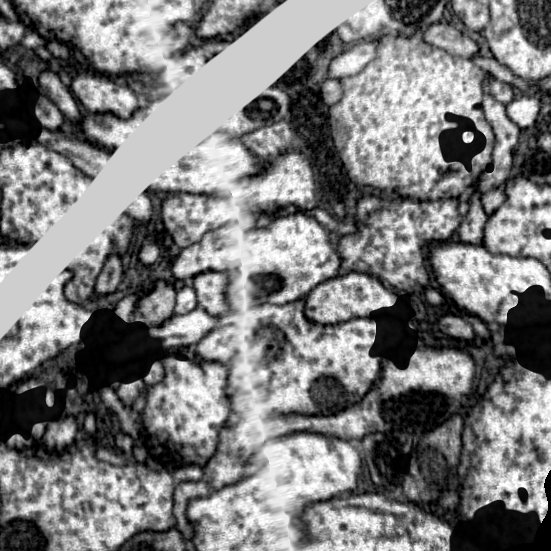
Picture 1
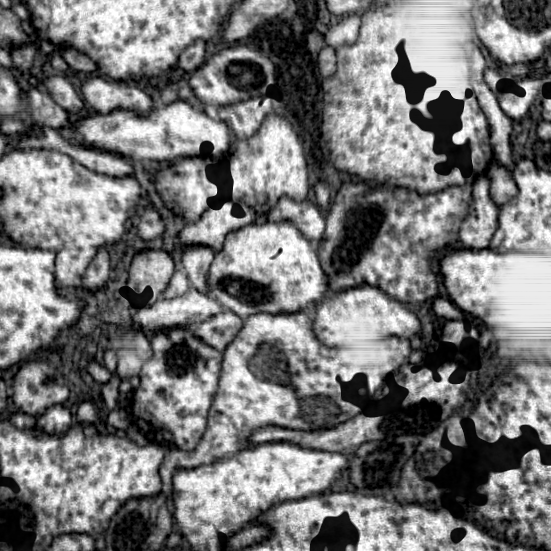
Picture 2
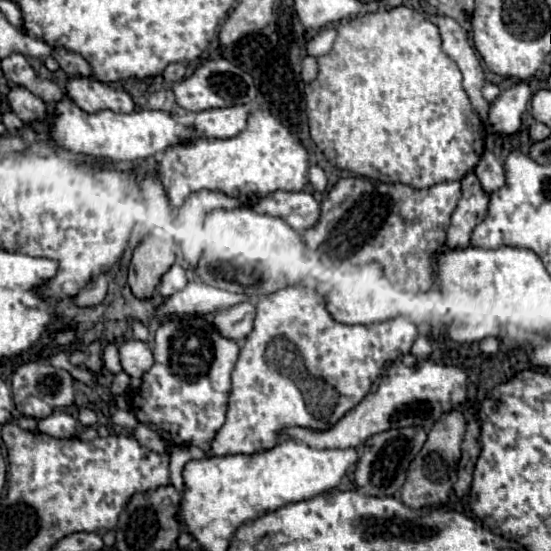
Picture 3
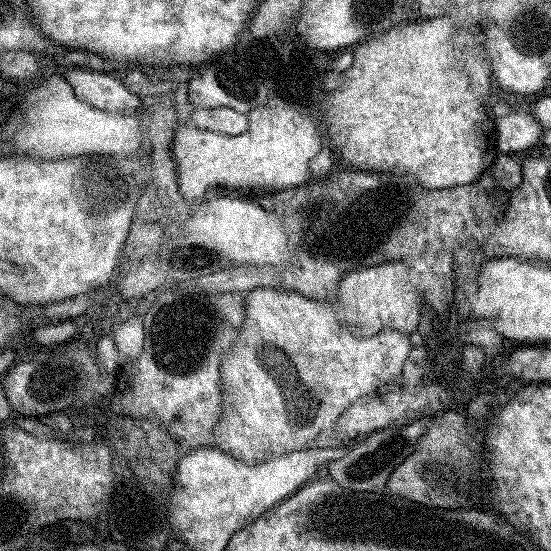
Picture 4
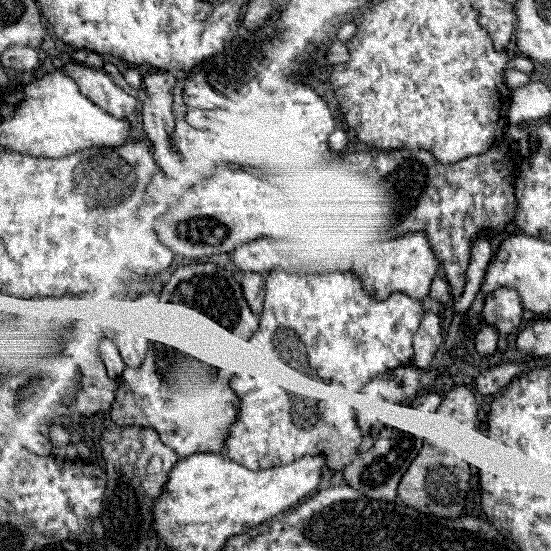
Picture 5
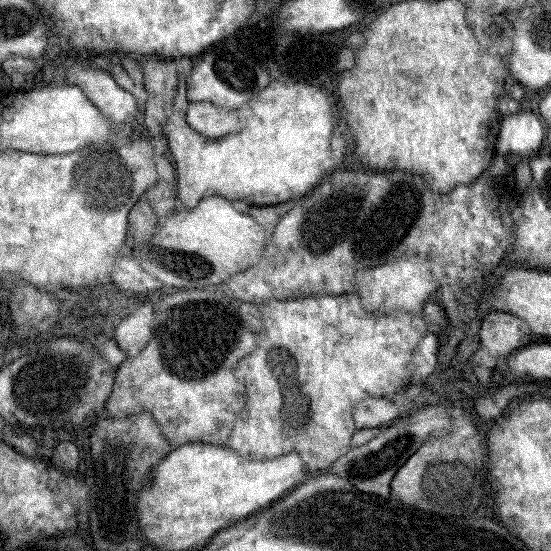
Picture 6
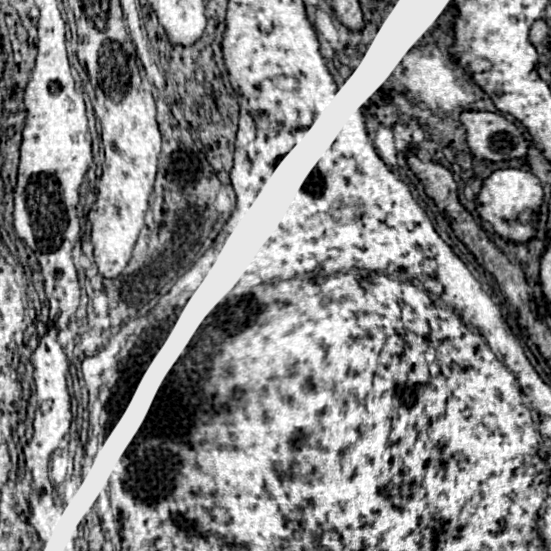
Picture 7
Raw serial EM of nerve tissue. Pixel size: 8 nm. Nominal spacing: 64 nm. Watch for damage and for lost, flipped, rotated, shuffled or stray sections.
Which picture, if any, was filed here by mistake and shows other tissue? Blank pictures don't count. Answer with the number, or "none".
7

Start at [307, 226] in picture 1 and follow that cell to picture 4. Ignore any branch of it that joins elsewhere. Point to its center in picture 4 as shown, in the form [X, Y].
[225, 233]

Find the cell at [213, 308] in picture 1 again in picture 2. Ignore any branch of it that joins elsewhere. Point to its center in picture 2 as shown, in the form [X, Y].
[197, 263]

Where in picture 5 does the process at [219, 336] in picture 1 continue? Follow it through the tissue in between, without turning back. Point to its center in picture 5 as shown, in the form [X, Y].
[253, 288]

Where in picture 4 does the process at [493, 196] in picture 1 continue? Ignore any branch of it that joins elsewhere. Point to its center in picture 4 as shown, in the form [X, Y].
[508, 170]

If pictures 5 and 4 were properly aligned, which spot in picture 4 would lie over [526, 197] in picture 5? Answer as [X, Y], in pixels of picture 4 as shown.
[519, 225]

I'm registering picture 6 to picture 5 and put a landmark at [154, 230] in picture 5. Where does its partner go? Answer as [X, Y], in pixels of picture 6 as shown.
[143, 260]

